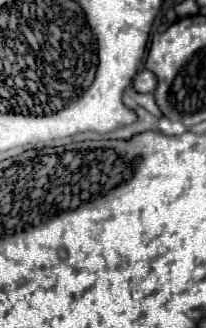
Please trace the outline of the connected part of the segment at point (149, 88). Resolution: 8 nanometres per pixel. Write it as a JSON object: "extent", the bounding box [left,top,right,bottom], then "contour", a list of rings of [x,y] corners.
{"extent":[134,70,158,92],"contour":[[[142,70],[134,78],[134,90],[136,92],[154,92],[156,84],[158,84],[158,80],[156,80],[154,72],[150,72],[150,70]]]}

